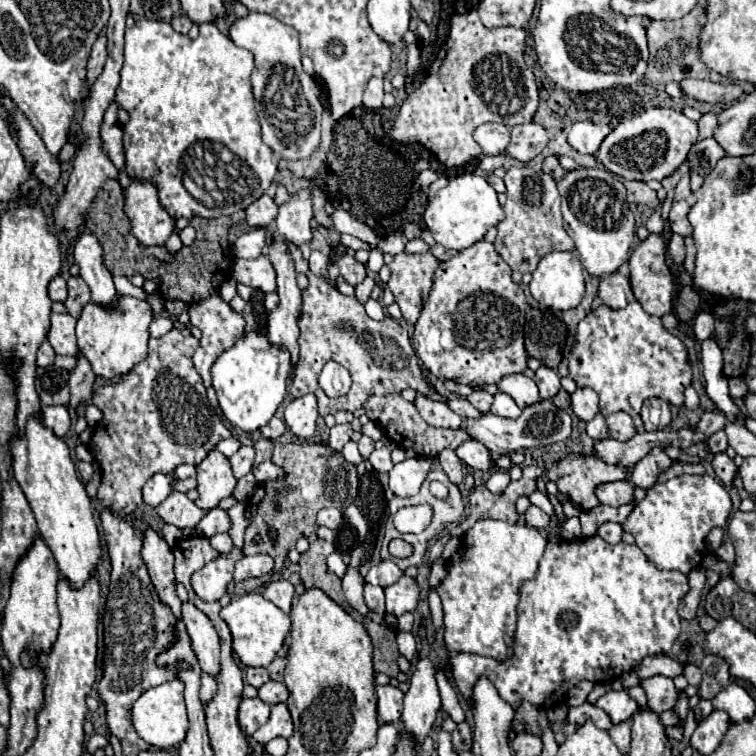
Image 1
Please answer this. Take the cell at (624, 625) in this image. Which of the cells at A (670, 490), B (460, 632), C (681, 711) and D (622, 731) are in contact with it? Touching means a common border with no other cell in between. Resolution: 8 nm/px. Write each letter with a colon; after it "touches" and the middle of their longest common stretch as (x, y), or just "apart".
A: touches (655, 564)
B: touches (516, 618)
C: apart
D: apart

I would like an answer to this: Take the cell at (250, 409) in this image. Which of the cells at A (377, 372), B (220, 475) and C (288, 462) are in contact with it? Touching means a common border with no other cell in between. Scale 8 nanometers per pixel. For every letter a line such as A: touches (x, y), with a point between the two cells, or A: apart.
A: touches (289, 377)
B: apart
C: apart

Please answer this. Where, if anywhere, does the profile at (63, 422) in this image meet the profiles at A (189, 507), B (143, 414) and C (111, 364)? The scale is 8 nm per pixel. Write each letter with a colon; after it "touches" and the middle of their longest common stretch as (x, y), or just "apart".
A: apart
B: apart
C: apart

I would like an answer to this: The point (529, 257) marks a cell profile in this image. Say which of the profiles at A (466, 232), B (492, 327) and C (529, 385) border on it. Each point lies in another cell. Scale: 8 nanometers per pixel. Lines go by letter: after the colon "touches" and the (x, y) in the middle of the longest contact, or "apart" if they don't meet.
A: touches (504, 216)
B: touches (501, 258)
C: apart

